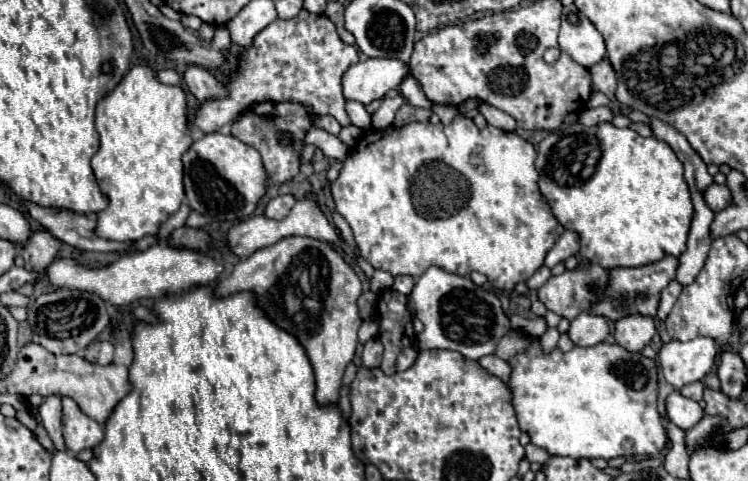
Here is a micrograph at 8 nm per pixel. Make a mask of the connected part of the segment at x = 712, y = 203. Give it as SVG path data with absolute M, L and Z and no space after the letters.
M713 183L707 191L705 191L705 201L707 201L707 205L717 213L717 211L721 211L721 209L725 209L729 203L731 203L731 191L729 191L729 187L727 185L717 185L717 183Z

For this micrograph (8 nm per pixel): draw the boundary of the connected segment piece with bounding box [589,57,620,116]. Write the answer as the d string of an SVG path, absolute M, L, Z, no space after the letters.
M605 57L605 59L599 61L597 65L593 65L593 69L589 69L589 71L591 71L591 87L593 87L593 91L605 93L605 95L611 99L613 115L618 115L620 103L615 99L617 79L615 79L615 71L613 71L609 59Z

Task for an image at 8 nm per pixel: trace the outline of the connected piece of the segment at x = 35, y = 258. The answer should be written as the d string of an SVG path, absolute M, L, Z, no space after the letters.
M45 229L31 231L29 241L21 247L21 255L25 259L25 267L27 269L35 269L35 271L43 271L55 259L59 247L61 247L61 241L57 241Z

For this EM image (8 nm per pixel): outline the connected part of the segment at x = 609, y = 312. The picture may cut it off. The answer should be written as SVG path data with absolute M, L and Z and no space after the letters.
M663 257L661 261L655 261L653 265L643 265L643 267L633 267L633 269L625 269L625 267L617 267L611 269L611 283L605 291L605 297L601 303L597 303L591 313L595 315L603 315L611 321L617 321L621 317L627 315L657 315L657 305L659 305L659 293L669 285L671 279L675 279L675 271L677 271L679 259L677 257Z

